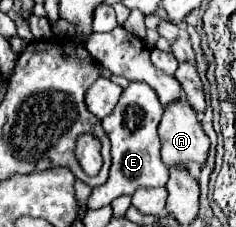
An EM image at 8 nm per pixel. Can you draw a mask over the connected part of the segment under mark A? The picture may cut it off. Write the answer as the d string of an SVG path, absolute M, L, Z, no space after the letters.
M181 100L165 108L159 124L161 158L167 168L189 170L189 164L203 168L209 154L209 138L201 130L201 122L193 108Z

